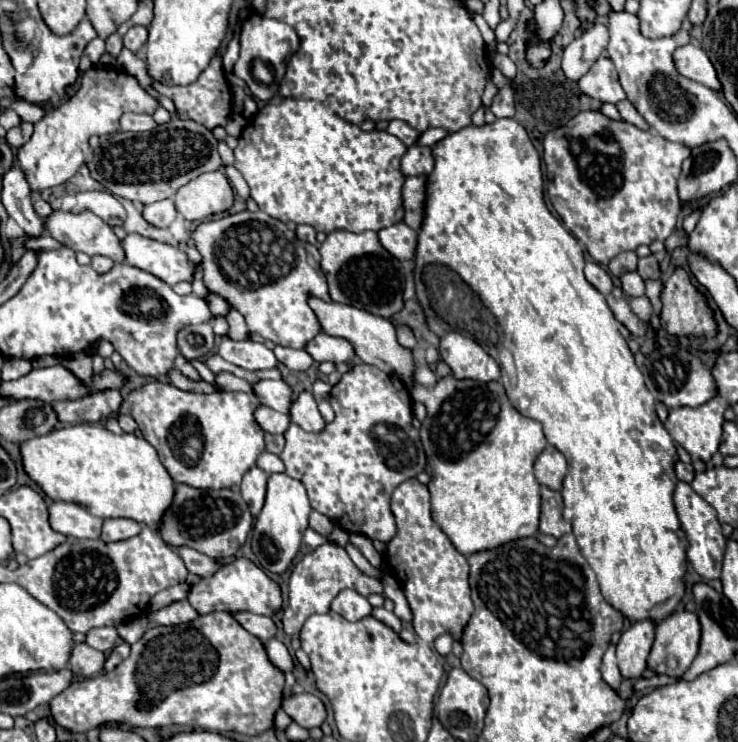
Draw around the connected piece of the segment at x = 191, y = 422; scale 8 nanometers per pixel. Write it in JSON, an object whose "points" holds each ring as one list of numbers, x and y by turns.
{"points":[[151,381,139,389,133,389,129,397,123,401,119,413,131,415,137,421,143,437,157,449,161,463,167,467,175,483,185,483,197,489,239,491,243,473,255,467,257,457,265,451,263,429,259,429,255,415,253,415,257,407,259,407,259,399,255,393,213,391,205,395,205,393,181,391,171,383]]}

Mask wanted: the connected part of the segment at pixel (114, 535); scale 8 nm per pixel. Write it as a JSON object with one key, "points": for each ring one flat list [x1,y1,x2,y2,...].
{"points":[[105,519,101,539,105,543,109,541,125,541,129,537,135,537,141,531,141,525,131,519]]}

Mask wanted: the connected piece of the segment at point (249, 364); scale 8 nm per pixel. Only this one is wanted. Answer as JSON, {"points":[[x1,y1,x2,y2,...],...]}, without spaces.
{"points":[[223,337,219,345,219,355,235,363,247,371,261,371,261,369,273,369,277,367,277,357,271,349,267,349,263,343,245,339,245,341,235,341,231,337]]}

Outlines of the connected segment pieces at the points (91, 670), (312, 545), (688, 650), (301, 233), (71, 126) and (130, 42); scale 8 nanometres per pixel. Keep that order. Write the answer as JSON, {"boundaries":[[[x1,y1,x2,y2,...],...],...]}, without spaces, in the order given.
{"boundaries":[[[77,643,69,657,69,669,75,677,93,677,103,669,103,663,105,655,85,643]],[[307,529,303,535,303,545,301,545,301,553,309,553,313,549,317,549,319,545,323,545,327,539,321,537,319,533,315,533,313,529]],[[675,611,669,617,665,617,663,621,657,623,657,633,655,633,655,643,651,647,651,653,647,657,647,669,651,669,657,675,669,675,673,679,679,679,691,665,691,661,697,655,697,647,699,647,699,635,701,635,701,627,699,627,699,619,695,613,689,611]],[[299,225,299,227,297,227,297,237,299,237,301,241,311,243,311,245,319,245,317,239,315,239,315,229,313,229,311,225]],[[95,67,85,71,81,75,79,91,59,107,49,109,47,115,35,123,31,139,17,151,17,161,27,177,31,193,41,193,47,187,71,179,89,153,89,135,109,135,119,131,119,117,125,111,153,115,157,107,159,103,151,95,145,95,139,83,125,71]],[[137,25,137,27,131,27,131,29,125,33,125,37,123,37,123,47,131,49,133,53,139,55,141,49,143,49,143,45,145,45,145,41,147,41,147,27]]]}

